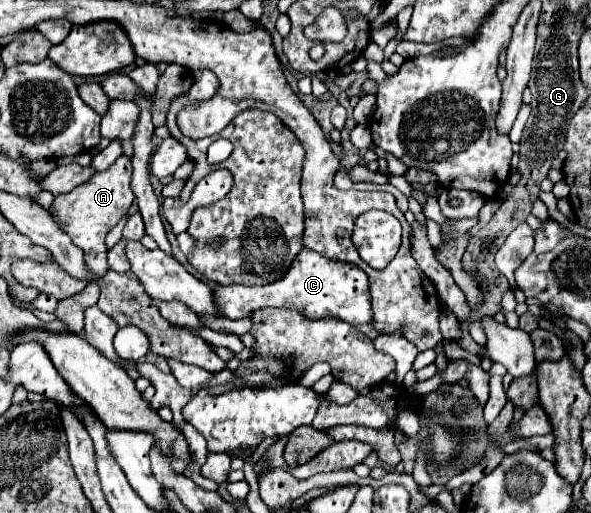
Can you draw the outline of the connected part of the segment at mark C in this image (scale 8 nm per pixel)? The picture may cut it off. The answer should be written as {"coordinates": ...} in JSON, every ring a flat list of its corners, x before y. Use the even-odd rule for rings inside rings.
{"coordinates":[[301,250,293,260,291,270,287,270,283,278,271,284,215,286,213,302,219,308,219,314,229,320,247,318,247,312,253,312,255,308,277,306,295,310,301,316,307,316,309,320,335,316,351,326,367,326,371,322,371,296,367,288,367,276,359,268,355,268,355,264,333,262,311,250]]}

